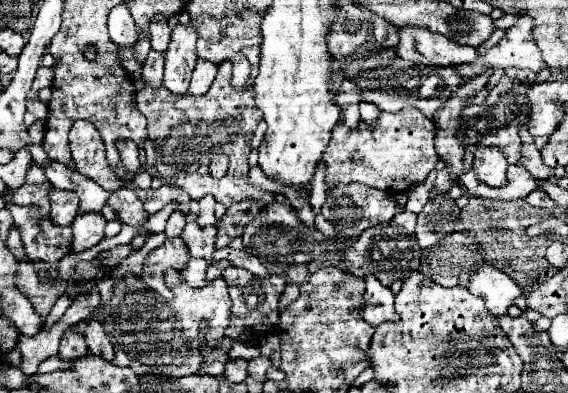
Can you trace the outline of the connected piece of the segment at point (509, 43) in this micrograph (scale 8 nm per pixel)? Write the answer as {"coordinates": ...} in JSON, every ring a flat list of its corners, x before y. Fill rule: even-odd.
{"coordinates":[[522,17,514,27,508,29,504,41,500,41,498,47,488,51,484,57,478,57,474,63,468,63,464,67,456,67,464,81,470,77,482,73,486,67,518,67,518,69,532,69,534,73,540,73,546,63,540,55,540,49,536,47,536,41,532,39,534,19]]}

